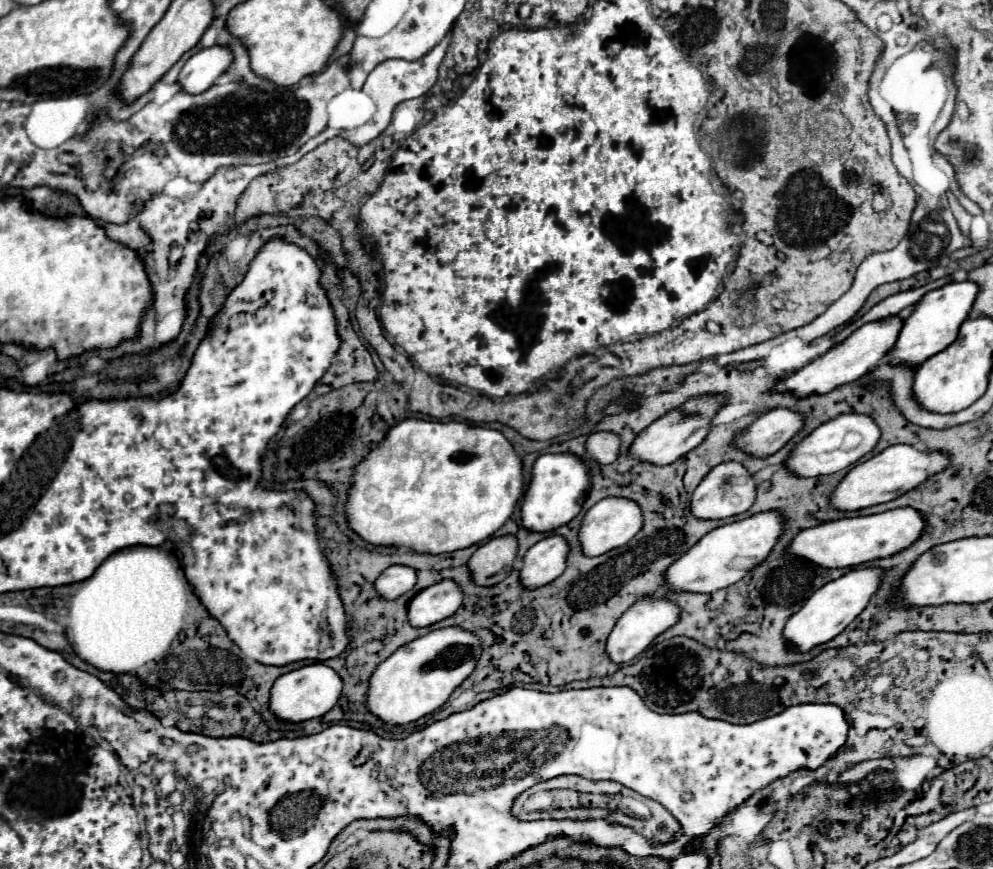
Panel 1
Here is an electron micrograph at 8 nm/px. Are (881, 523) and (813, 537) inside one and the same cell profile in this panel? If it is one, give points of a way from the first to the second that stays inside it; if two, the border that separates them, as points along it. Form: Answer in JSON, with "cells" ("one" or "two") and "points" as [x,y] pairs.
{"cells":"one","points":[[825,543]]}

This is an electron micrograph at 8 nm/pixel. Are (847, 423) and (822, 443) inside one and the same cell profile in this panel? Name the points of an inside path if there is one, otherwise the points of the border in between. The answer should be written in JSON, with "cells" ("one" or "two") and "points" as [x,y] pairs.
{"cells":"one","points":[[828,443]]}

